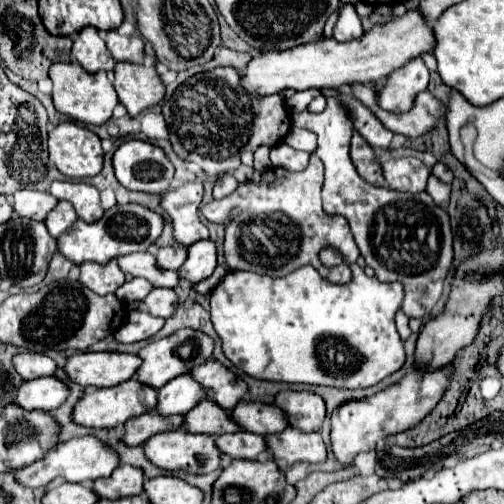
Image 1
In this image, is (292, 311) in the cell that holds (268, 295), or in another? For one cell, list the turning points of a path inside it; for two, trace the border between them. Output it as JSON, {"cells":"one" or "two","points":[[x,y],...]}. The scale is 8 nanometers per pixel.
{"cells":"one","points":[[276,305]]}

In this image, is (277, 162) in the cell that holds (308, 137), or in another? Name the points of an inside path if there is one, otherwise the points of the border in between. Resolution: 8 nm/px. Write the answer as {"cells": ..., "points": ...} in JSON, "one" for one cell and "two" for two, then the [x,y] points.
{"cells":"two","points":[[283,141],[284,144],[291,146],[294,150],[304,151],[305,153],[310,153],[311,155]]}

